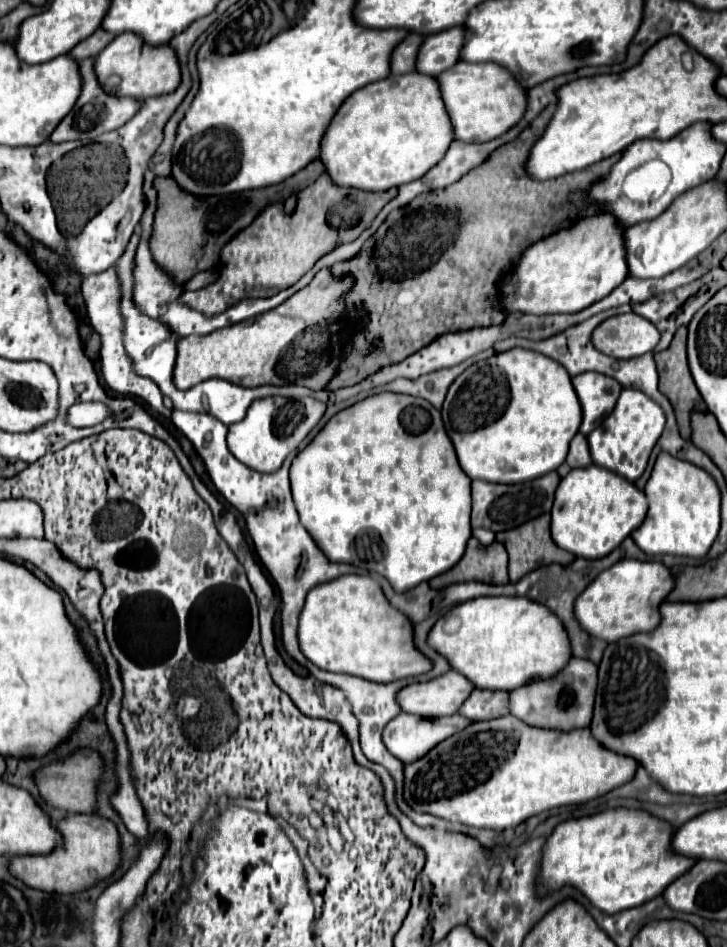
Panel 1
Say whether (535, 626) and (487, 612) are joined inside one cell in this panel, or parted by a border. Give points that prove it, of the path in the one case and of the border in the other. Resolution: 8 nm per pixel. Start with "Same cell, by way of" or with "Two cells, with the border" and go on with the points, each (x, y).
Same cell, by way of (516, 628)

